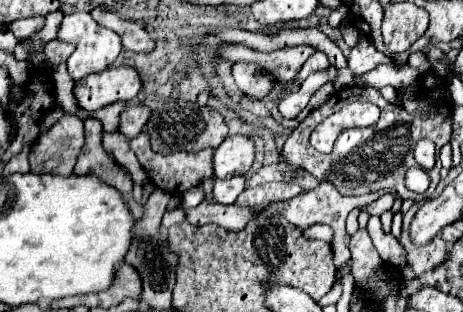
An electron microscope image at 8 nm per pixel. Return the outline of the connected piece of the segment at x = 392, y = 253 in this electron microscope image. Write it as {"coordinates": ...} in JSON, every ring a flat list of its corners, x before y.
{"coordinates":[[370,216,368,220,368,234,382,260,390,262,396,268,402,268,406,264,404,250,391,233,382,232,380,216]]}

